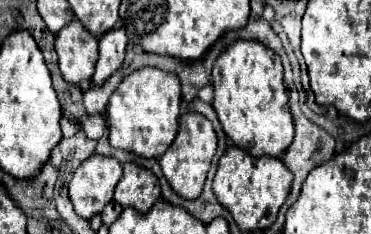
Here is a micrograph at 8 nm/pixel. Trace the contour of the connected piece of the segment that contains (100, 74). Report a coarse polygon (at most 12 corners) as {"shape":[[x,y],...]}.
{"shape":[[112,28],[98,38],[100,58],[92,76],[102,84],[124,62],[126,32]]}

